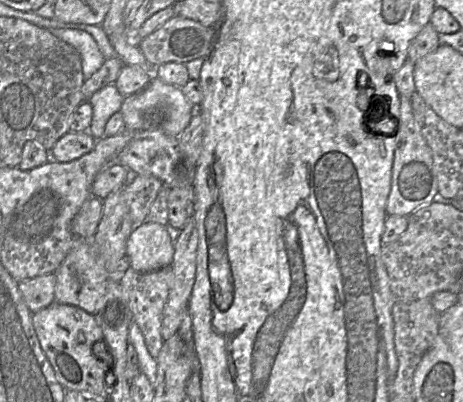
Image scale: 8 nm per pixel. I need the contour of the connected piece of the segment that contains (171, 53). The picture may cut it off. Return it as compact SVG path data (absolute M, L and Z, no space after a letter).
M173 16L154 32L144 37L137 45L144 54L148 64L154 68L164 63L188 63L197 58L210 55L215 43L215 27L206 27L201 23Z

